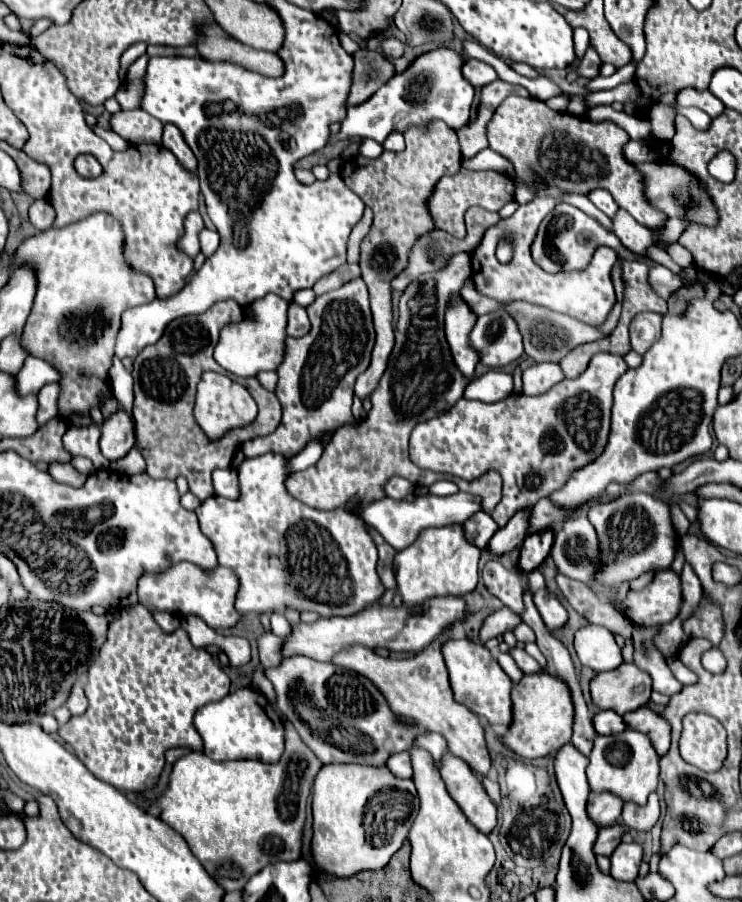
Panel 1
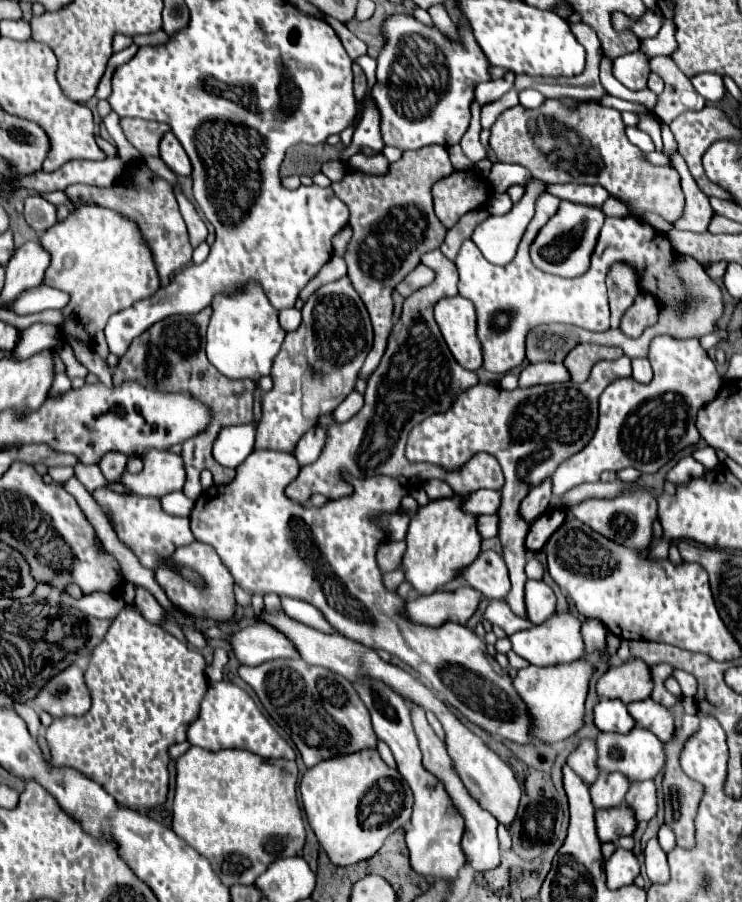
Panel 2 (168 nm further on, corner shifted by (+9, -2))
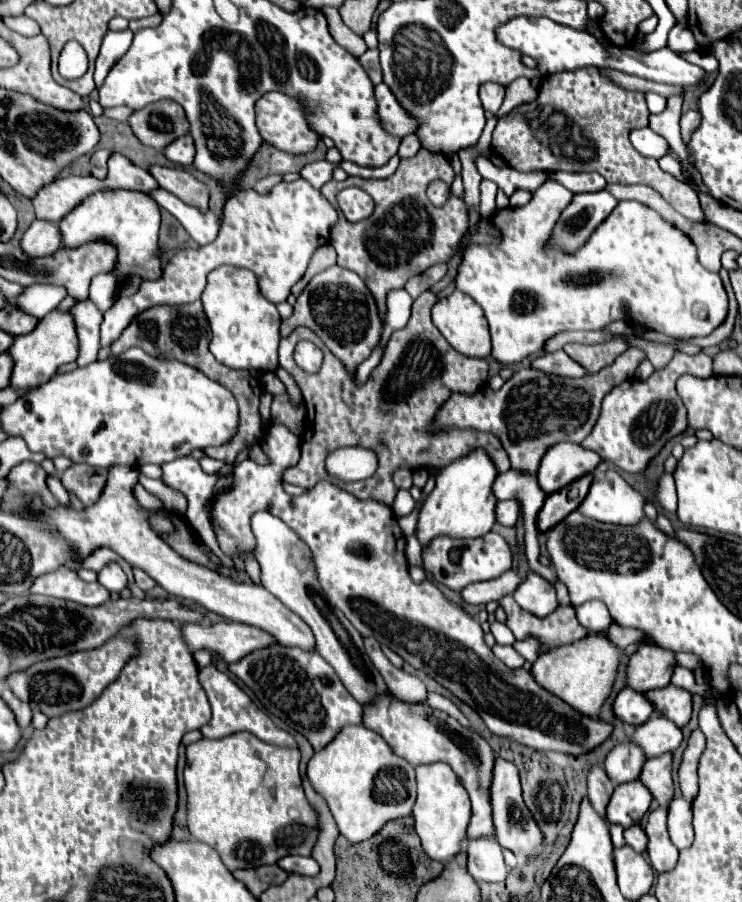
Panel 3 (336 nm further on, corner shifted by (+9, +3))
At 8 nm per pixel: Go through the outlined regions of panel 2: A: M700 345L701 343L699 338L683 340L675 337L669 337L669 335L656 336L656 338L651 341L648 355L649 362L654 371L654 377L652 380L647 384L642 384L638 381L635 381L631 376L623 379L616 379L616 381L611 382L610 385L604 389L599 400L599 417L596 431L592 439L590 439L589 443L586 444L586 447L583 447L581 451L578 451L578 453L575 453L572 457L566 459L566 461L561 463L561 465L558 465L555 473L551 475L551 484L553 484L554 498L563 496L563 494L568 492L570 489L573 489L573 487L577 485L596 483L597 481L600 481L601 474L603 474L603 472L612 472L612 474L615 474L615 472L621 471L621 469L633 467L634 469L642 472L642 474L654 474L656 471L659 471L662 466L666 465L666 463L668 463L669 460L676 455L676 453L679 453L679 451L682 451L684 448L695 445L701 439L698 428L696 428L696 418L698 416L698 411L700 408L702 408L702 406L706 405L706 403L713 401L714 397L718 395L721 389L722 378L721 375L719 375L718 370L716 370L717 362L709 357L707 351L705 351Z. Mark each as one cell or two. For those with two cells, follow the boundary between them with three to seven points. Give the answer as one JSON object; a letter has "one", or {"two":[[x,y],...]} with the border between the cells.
{"A":"one"}

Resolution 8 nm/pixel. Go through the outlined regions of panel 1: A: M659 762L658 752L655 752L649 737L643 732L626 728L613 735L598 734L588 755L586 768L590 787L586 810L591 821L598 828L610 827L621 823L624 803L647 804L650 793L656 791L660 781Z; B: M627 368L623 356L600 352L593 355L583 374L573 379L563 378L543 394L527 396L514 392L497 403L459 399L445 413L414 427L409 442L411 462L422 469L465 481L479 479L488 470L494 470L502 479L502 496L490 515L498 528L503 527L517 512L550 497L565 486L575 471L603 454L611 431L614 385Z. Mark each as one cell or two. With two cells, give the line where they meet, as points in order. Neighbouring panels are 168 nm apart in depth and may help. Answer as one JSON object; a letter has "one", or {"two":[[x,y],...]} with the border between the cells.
{"A":{"two":[[590,792],[605,791],[612,793],[624,802]]},"B":"one"}

